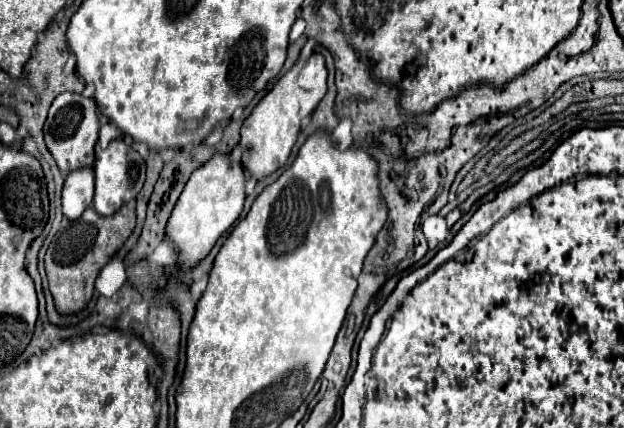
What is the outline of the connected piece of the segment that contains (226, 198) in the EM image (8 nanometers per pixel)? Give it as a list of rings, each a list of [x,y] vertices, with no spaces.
[[[216,153],[210,161],[206,161],[190,175],[166,227],[166,235],[180,251],[182,269],[190,269],[198,261],[202,261],[210,253],[218,237],[240,217],[246,199],[244,183],[246,171],[242,169],[242,161],[238,157],[232,157],[232,153]]]

